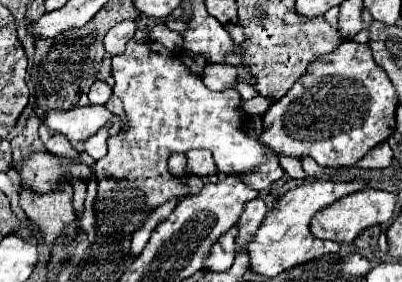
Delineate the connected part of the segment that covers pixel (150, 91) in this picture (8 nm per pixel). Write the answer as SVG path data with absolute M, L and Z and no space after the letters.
M129 40L127 46L125 46L125 50L123 50L121 54L113 56L113 78L115 78L113 94L119 96L121 102L123 102L123 112L125 112L127 124L125 124L123 130L119 130L119 134L109 136L109 140L107 140L109 152L107 152L107 156L105 156L103 160L97 160L97 168L95 168L95 172L97 172L97 178L99 178L99 180L97 180L99 188L97 188L97 198L95 198L95 204L93 204L93 208L95 208L95 220L97 220L97 222L95 222L95 232L101 230L103 234L107 234L107 228L121 228L121 236L131 236L135 230L139 230L139 228L143 226L143 222L149 218L149 214L151 214L157 206L169 202L171 198L181 200L181 198L187 198L187 196L191 196L191 194L201 192L201 188L203 188L203 180L201 180L199 176L195 176L195 174L187 174L185 178L177 178L177 176L173 176L173 174L167 170L167 158L169 158L173 152L187 152L187 150L193 150L193 148L207 148L207 150L211 150L211 154L213 155L215 165L218 166L218 170L219 166L227 166L227 174L235 174L235 176L243 178L243 182L253 189L266 189L271 186L271 182L279 180L279 178L285 174L283 168L279 166L277 156L275 156L267 146L263 146L257 138L247 136L247 132L243 130L243 122L247 120L247 114L241 112L241 102L243 102L241 94L239 94L237 90L211 92L211 90L203 84L201 76L197 76L195 72L191 72L191 68L183 62L183 56L181 56L181 54L169 52L169 50L167 50L163 44L159 44L159 42L135 42L135 40Z

